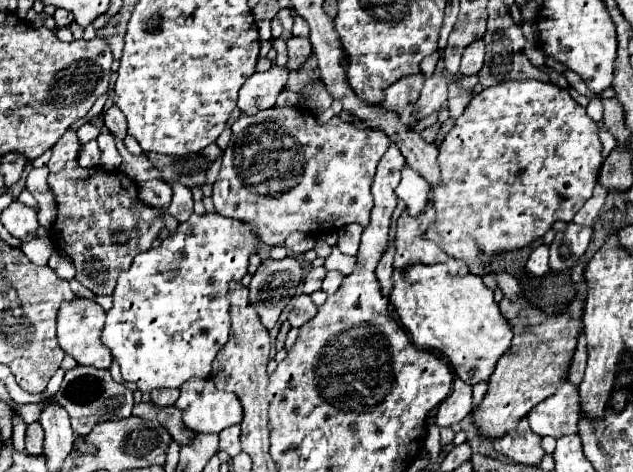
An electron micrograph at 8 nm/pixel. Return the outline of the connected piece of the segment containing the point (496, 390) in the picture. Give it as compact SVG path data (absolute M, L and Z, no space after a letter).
M503 299L499 307L503 317L513 327L515 337L511 341L511 349L499 359L495 373L487 381L489 391L483 403L477 411L473 411L479 431L493 439L497 439L497 435L505 435L507 431L517 429L517 423L533 409L533 405L553 395L557 385L567 377L581 333L583 299L575 299L569 305L567 313L555 317L541 315L541 311L531 307L525 299L519 299L515 303Z

